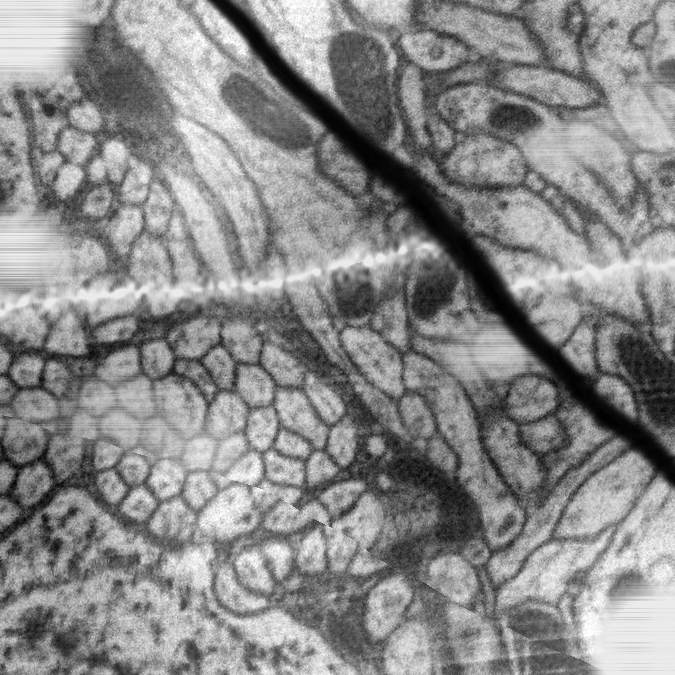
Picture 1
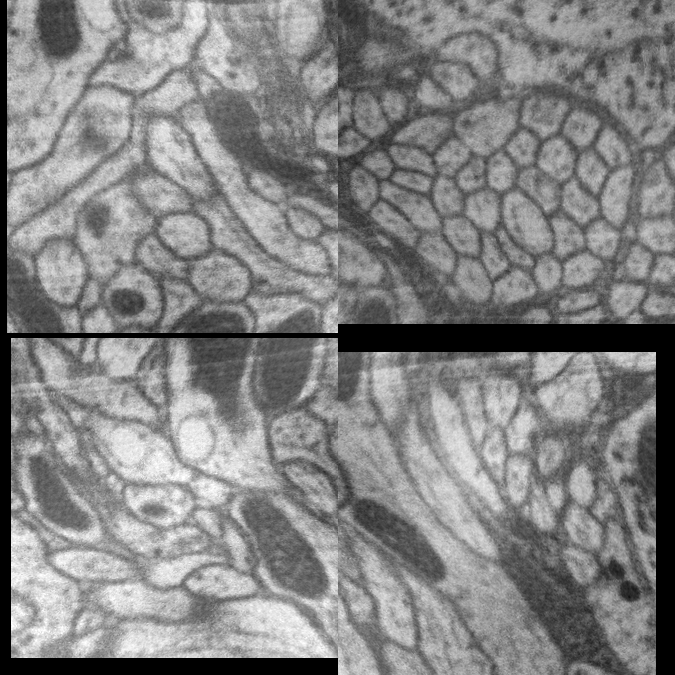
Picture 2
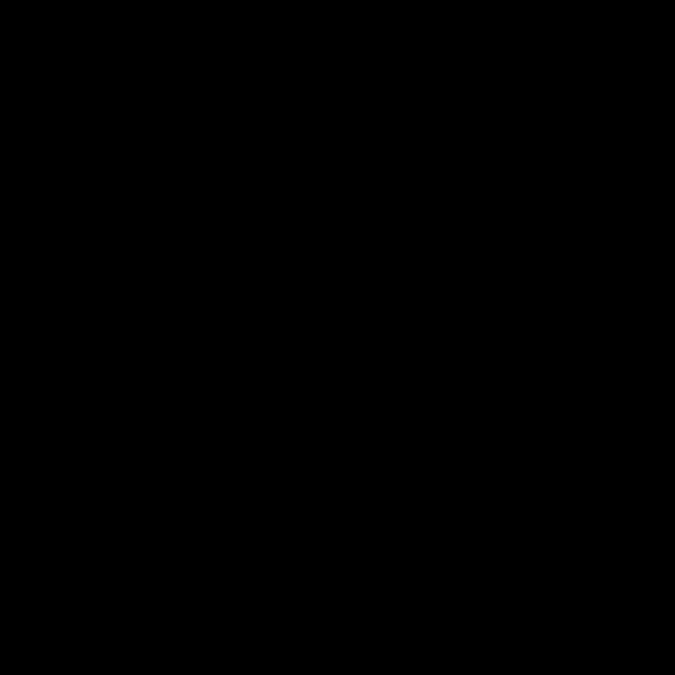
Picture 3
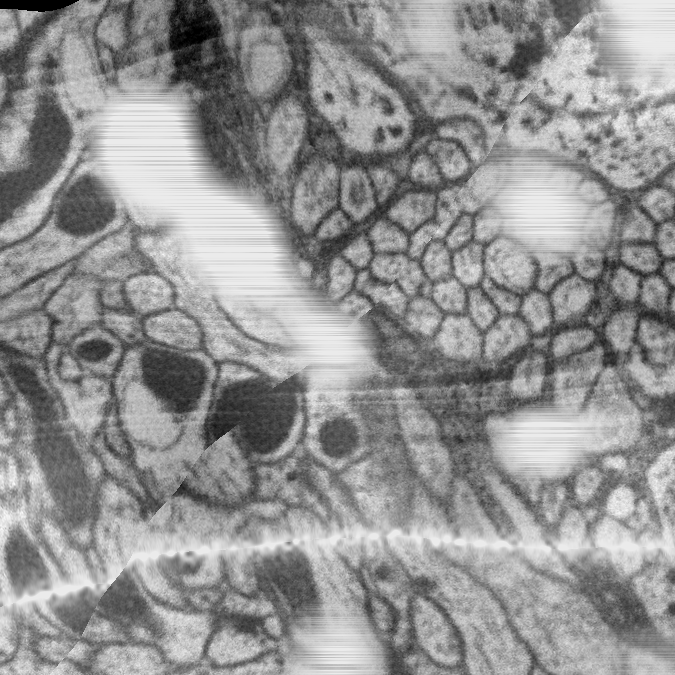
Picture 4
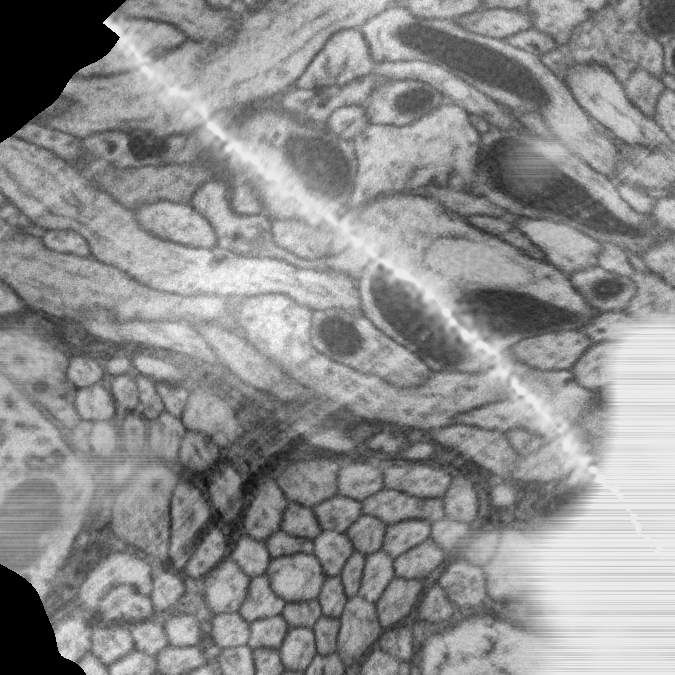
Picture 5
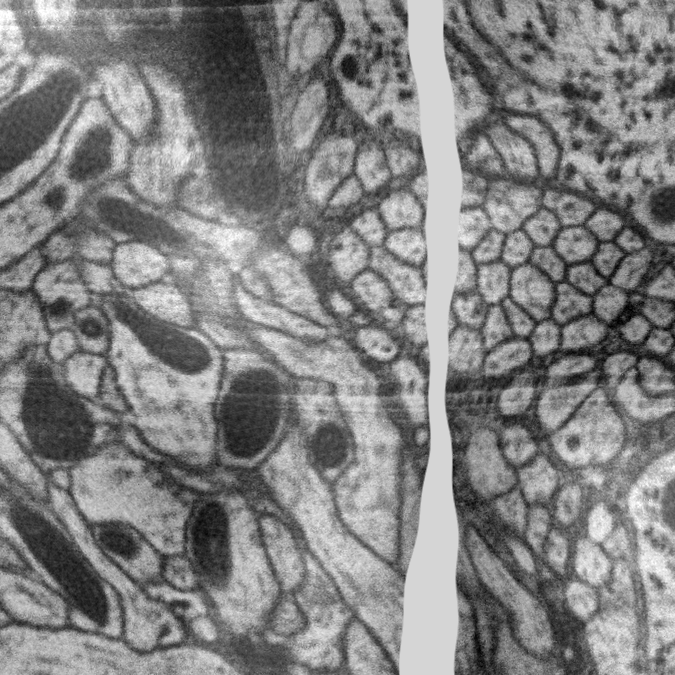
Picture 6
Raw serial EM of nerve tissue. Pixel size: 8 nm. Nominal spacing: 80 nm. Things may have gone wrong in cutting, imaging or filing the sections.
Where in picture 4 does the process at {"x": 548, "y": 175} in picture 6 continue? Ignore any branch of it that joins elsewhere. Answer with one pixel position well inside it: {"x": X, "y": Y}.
{"x": 469, "y": 136}

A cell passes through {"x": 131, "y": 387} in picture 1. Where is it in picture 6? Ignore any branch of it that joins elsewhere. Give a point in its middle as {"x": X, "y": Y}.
{"x": 570, "y": 304}

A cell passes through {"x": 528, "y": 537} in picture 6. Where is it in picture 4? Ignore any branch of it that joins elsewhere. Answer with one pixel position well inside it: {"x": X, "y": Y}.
{"x": 554, "y": 497}

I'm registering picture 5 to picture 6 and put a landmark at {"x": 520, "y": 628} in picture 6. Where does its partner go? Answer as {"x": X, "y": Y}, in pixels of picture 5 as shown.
{"x": 107, "y": 310}

